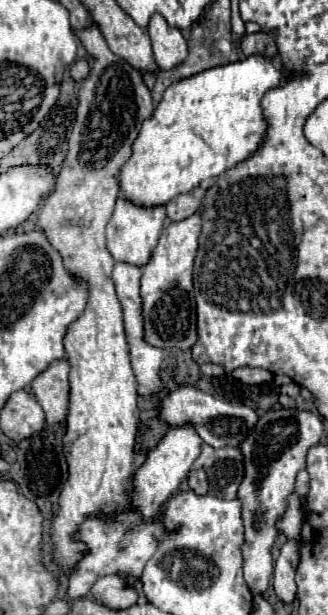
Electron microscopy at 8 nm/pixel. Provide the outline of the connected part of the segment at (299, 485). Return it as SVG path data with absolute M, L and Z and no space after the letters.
M301 469L301 471L299 471L297 483L295 483L295 491L297 491L299 499L303 501L303 497L305 497L305 495L307 495L307 491L309 491L309 475L307 475L307 471L305 471L305 469Z

